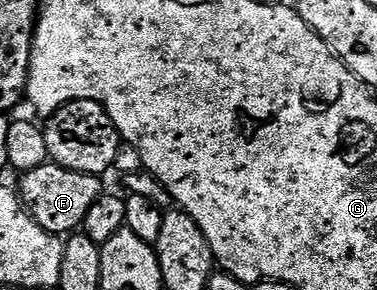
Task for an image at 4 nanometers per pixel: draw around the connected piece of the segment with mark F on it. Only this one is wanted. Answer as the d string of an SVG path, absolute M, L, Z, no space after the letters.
M46 162L37 169L24 173L20 179L21 203L31 214L31 218L35 218L35 222L39 222L43 230L60 237L78 231L84 225L87 210L91 210L91 206L95 206L95 202L103 194L102 177L79 174L52 162Z

